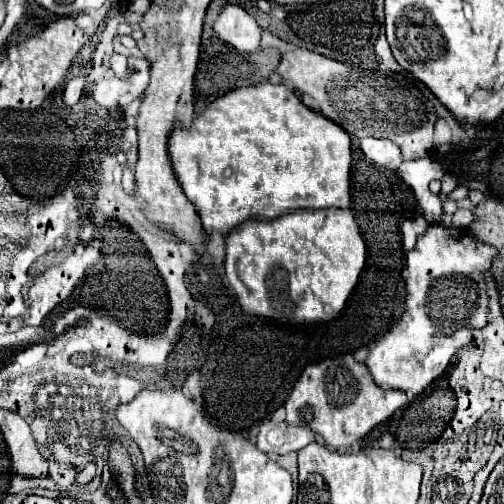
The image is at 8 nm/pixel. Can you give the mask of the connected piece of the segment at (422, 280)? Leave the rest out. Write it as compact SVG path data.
M430 225L406 257L406 313L370 349L366 367L382 389L420 395L444 373L454 353L472 343L472 331L486 325L488 295L484 273L490 271L494 247L478 243L466 229Z

